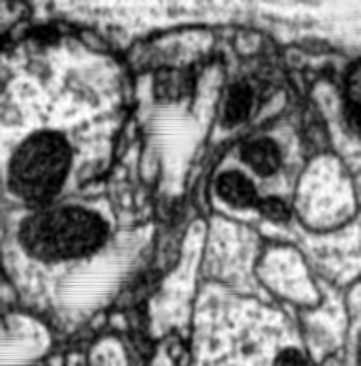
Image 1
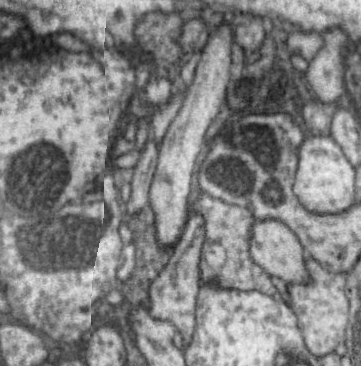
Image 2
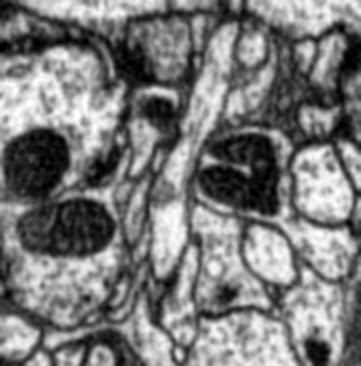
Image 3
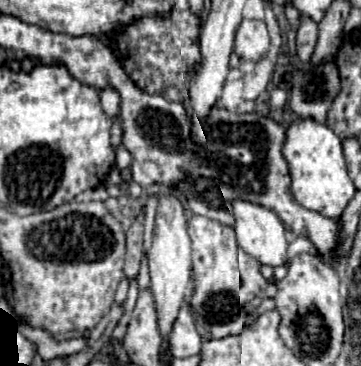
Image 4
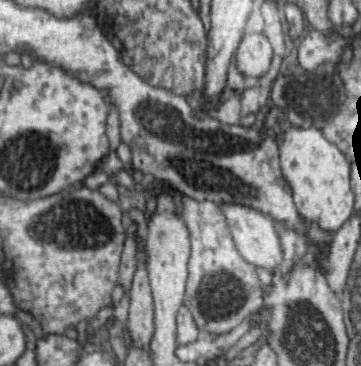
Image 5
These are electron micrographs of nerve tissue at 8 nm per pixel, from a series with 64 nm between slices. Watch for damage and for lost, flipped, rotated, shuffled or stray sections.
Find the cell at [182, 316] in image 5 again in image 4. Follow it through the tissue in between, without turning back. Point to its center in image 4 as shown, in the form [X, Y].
[186, 342]

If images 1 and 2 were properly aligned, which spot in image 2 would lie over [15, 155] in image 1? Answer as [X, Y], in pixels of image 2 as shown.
[14, 167]

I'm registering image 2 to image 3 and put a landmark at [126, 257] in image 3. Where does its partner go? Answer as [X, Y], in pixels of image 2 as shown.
[127, 245]

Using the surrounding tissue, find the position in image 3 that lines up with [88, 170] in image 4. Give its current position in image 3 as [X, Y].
[86, 157]

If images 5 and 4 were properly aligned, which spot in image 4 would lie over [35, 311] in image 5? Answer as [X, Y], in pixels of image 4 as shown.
[37, 324]

